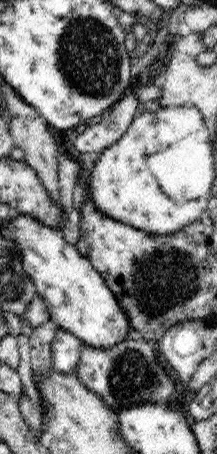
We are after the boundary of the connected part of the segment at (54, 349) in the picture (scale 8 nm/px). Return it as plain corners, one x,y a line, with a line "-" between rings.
62,328
56,330
51,344
51,364
54,371
75,374
84,343

